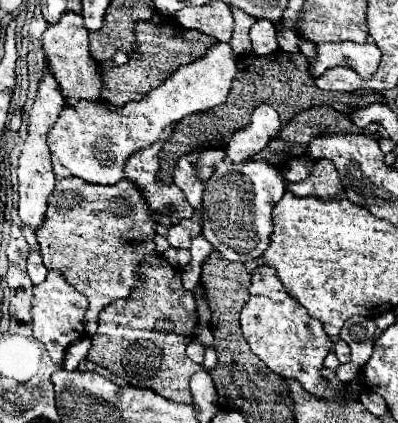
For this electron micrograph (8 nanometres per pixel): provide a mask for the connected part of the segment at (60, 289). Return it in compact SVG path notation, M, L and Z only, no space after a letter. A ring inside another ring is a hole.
M49 271L45 281L41 285L33 287L31 309L33 309L31 315L33 315L33 335L35 335L35 339L45 343L51 361L61 365L67 347L85 337L85 331L83 331L83 315L85 315L85 309L87 309L85 297L65 281L63 273Z

